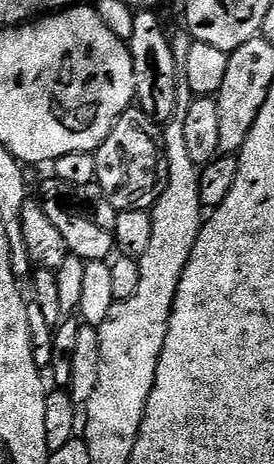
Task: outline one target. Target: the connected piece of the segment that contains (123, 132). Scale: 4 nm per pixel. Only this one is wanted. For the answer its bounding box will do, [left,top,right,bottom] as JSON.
[94,108,167,211]

